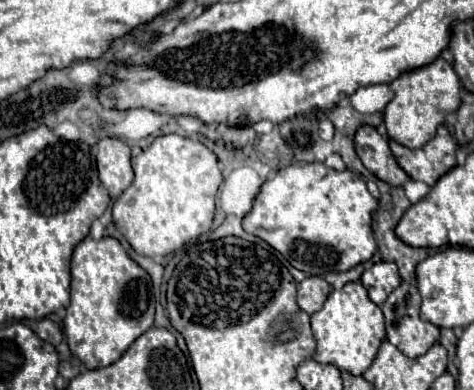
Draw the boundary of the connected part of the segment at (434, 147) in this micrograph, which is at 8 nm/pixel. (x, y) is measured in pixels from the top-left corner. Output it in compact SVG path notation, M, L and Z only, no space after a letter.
M444 125L438 127L438 135L434 139L416 151L396 141L390 141L390 149L398 165L402 165L412 179L424 181L430 187L452 167L456 167L456 143Z

